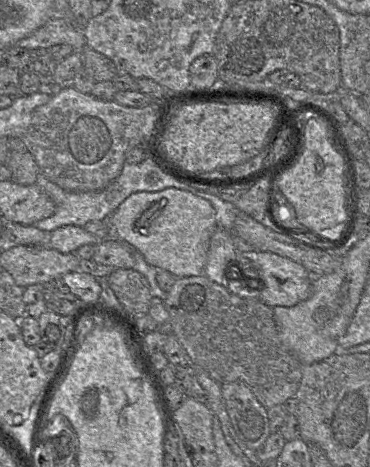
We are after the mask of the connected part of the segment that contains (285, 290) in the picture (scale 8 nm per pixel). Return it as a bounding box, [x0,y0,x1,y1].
[238,250,312,308]

